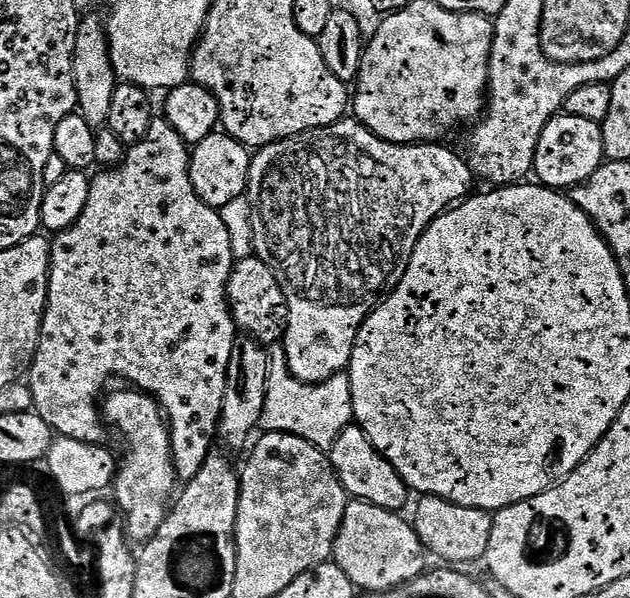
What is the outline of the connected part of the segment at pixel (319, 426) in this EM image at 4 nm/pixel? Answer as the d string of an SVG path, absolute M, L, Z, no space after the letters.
M284 347L272 349L269 365L269 389L263 406L261 423L262 433L286 432L292 436L311 442L316 448L328 450L343 429L354 423L351 382L348 375L338 374L322 384L305 384L289 372L289 362L285 359Z

